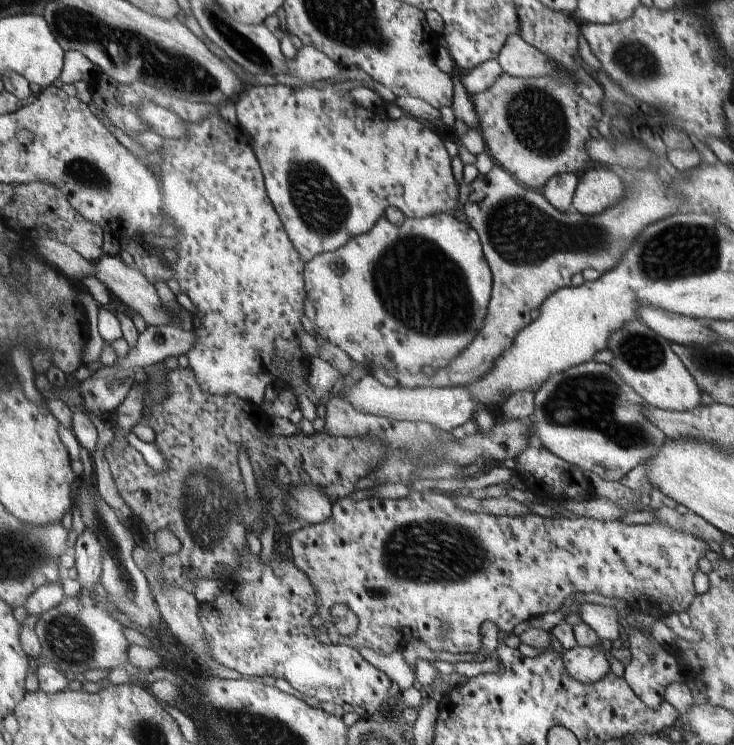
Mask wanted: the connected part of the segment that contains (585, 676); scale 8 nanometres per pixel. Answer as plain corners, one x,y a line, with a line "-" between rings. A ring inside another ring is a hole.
602,641
603,649
598,647
581,647
578,645
573,649
566,650
562,655
569,675
582,681
591,683
599,681
610,671
608,650
610,644

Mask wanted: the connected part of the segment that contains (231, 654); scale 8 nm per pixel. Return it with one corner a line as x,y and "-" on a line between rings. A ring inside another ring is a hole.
250,550
243,556
243,564
237,570
238,574
246,581
246,586
242,588
242,614
238,608
238,582
228,578
224,581
224,594
218,596
210,603
201,603
198,607
198,620
200,627
204,627
205,640
211,644
213,657
224,666
237,670
244,676
251,678
263,678
269,681
284,679
289,682
298,692
304,695
316,697
320,702
334,702
347,708
348,711
358,713
362,719
370,716
370,712
364,710
368,704
372,706
372,716
378,710
378,706
388,698
388,688
390,679
384,671
378,667
368,664
355,648
346,645
335,645
332,643
322,644
314,636
314,630
310,626
310,618
317,614
318,599
315,597
315,587
304,571
300,571
290,556
280,555
277,550
273,554
273,561
264,564
259,556
253,555
-
258,596
258,614
252,598

